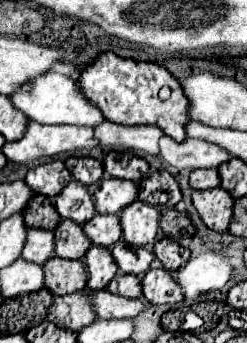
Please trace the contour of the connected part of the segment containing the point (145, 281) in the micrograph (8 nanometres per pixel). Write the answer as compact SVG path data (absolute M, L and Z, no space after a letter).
M150 268L142 278L142 288L150 304L178 304L184 298L182 290L164 268Z

